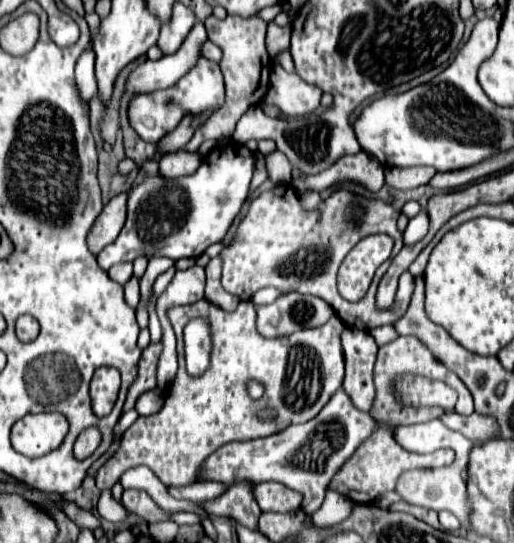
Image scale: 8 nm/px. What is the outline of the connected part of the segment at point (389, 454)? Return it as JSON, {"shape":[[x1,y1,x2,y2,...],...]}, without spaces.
{"shape":[[379,430,365,440,365,444,343,464,343,468,335,474,331,480,331,488,341,492,343,496,349,496,353,502,361,504,373,504,377,498,381,498,385,492,395,490,397,478,407,472,409,468,435,468,435,466,445,466,445,462,453,462,455,453,453,450,437,450,431,454,413,454,407,450,401,450,401,447,395,438,393,430]]}

